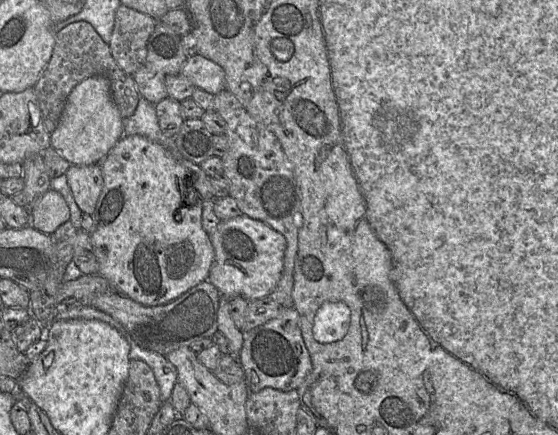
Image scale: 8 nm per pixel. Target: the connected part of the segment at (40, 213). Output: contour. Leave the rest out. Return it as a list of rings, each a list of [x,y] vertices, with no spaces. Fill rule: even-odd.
[[[53,190],[46,191],[30,210],[30,224],[51,235],[59,226],[70,220],[70,209],[63,196]]]

